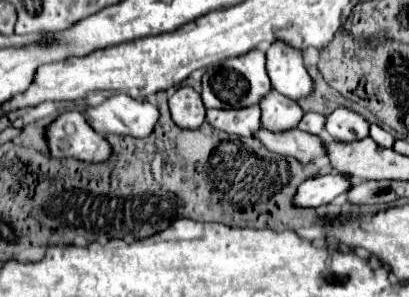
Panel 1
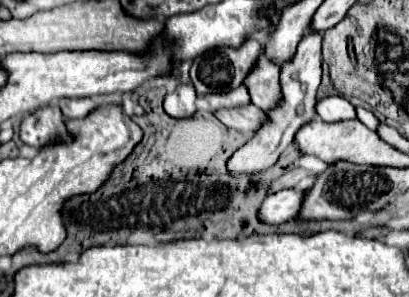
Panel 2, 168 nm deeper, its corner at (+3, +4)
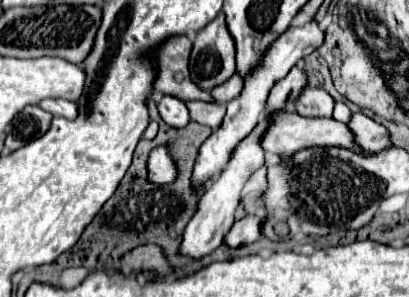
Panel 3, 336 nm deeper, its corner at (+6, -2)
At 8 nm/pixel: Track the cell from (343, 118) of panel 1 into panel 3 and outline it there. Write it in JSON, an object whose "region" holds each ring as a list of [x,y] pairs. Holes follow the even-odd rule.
{"region":[[[306,88],[302,98],[298,98],[296,112],[308,118],[330,118],[334,110],[334,98],[318,88]]]}

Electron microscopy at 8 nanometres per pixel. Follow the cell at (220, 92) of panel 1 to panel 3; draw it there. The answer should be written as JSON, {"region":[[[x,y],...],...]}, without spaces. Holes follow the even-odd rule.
{"region":[[[220,12],[208,26],[204,26],[190,54],[190,78],[200,90],[212,90],[232,78],[236,66],[236,44]]]}

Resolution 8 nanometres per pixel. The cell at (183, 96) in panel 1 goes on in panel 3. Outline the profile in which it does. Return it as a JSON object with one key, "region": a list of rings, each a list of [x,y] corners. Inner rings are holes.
{"region":[[[164,96],[158,104],[158,112],[160,112],[160,118],[174,128],[182,128],[190,122],[186,104],[176,96]]]}

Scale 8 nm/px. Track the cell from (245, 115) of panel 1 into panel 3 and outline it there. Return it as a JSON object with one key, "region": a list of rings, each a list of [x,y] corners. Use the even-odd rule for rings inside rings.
{"region":[[[234,74],[234,78],[230,78],[230,82],[224,82],[222,86],[216,86],[210,94],[212,94],[214,102],[228,104],[230,100],[238,98],[238,94],[242,92],[242,88],[244,88],[244,80],[238,78],[238,74]]]}

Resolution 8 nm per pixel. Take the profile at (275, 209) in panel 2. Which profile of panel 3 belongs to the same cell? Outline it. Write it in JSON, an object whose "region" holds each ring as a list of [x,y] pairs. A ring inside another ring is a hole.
{"region":[[[246,216],[238,222],[234,222],[230,234],[224,238],[224,242],[232,248],[236,246],[244,246],[244,244],[252,244],[260,238],[262,234],[262,226],[264,226],[264,218],[260,216]]]}

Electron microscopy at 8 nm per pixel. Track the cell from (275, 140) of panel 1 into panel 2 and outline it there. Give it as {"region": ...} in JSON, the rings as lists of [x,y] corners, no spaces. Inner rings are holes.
{"region":[[[247,104],[247,106],[241,106],[241,108],[223,108],[223,110],[217,110],[213,114],[227,128],[233,128],[233,130],[245,132],[245,134],[253,134],[265,120],[263,112],[253,104]]]}

